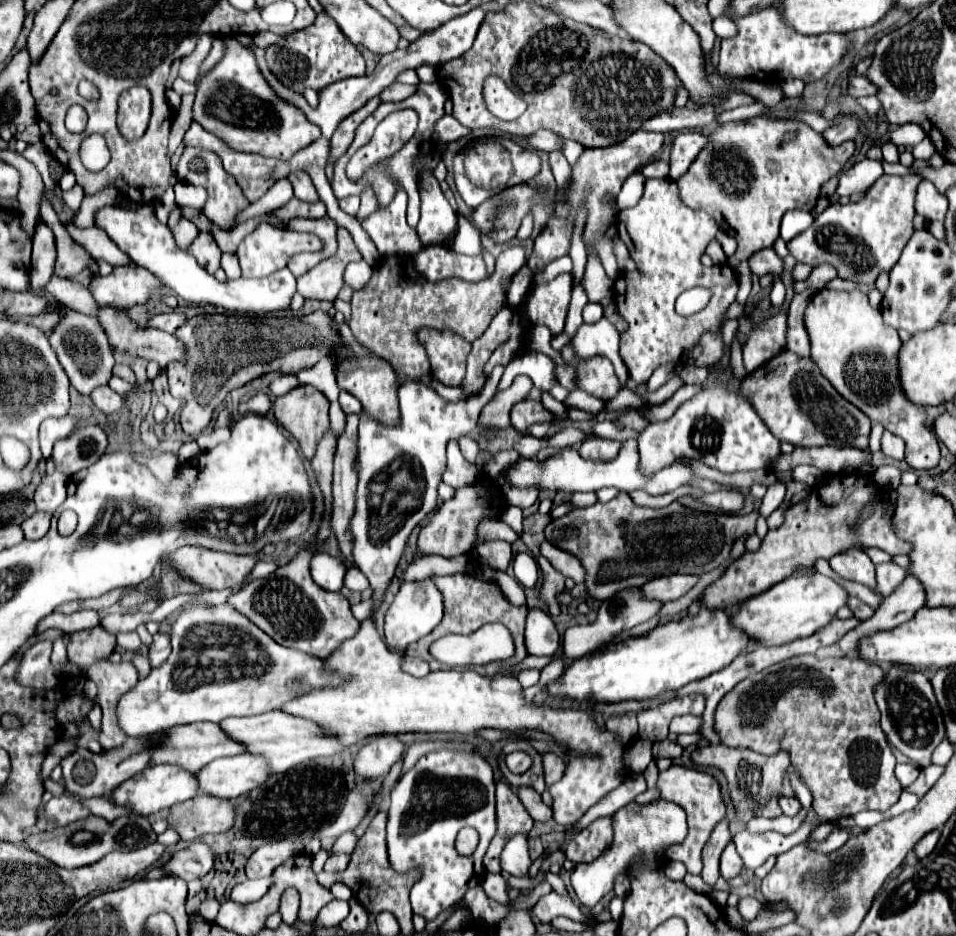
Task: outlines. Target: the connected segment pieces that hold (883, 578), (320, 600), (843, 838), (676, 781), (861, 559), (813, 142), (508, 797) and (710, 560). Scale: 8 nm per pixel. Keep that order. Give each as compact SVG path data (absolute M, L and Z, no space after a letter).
M893 562L879 564L877 566L877 592L883 598L889 596L891 592L895 592L895 588L899 588L899 584L903 582L905 576L907 576L907 572Z
M299 552L289 564L275 570L271 576L255 578L245 584L243 590L231 594L227 604L247 616L277 644L313 654L317 658L327 658L345 640L359 632L359 622L351 614L349 600L341 592L327 592L311 580L309 560L309 552Z
M837 828L837 830L833 830L833 832L825 838L825 842L821 842L821 844L817 844L817 846L811 844L811 842L807 842L807 844L809 844L811 850L823 852L823 854L831 854L831 852L839 850L847 840L849 840L849 832L843 830L843 828Z
M673 764L669 770L659 772L657 786L661 790L663 800L669 800L669 802L683 806L683 810L687 812L687 822L689 822L689 834L687 834L685 842L671 846L667 850L667 856L669 856L669 860L683 862L689 874L701 874L701 848L707 842L715 824L721 818L725 818L725 812L727 812L727 806L725 806L723 794L721 794L721 784L715 776L711 776L707 772Z
M847 550L829 560L831 568L845 580L861 582L869 588L875 588L875 564L863 550Z
M751 118L745 122L729 122L717 126L709 134L709 138L711 140L707 148L697 156L691 168L675 182L679 188L679 198L683 200L683 204L687 204L687 208L699 208L709 212L711 206L713 218L717 218L719 214L735 232L735 240L739 246L737 252L729 256L731 268L737 268L739 262L749 260L755 252L763 248L771 248L775 244L781 216L787 210L813 210L821 184L827 182L831 176L839 174L847 164L847 160L855 154L853 140L829 148L821 134L811 130L807 124L795 120Z
M503 780L497 782L497 834L493 836L487 854L483 858L483 866L491 874L499 874L499 854L503 844L515 834L523 832L527 834L533 826L531 816L523 808L517 792Z
M619 494L607 504L593 504L587 508L575 508L569 514L551 520L545 528L545 540L549 540L553 546L571 552L579 558L581 566L585 568L585 586L591 598L595 600L607 600L613 594L621 592L627 586L641 586L647 584L647 580L655 580L659 576L669 574L705 574L717 568L721 562L729 558L729 552L737 538L745 534L755 534L757 524L757 510L735 516L735 514L713 514L713 512L699 512L691 510L679 502L671 502L667 508L647 508L637 506L627 494Z

